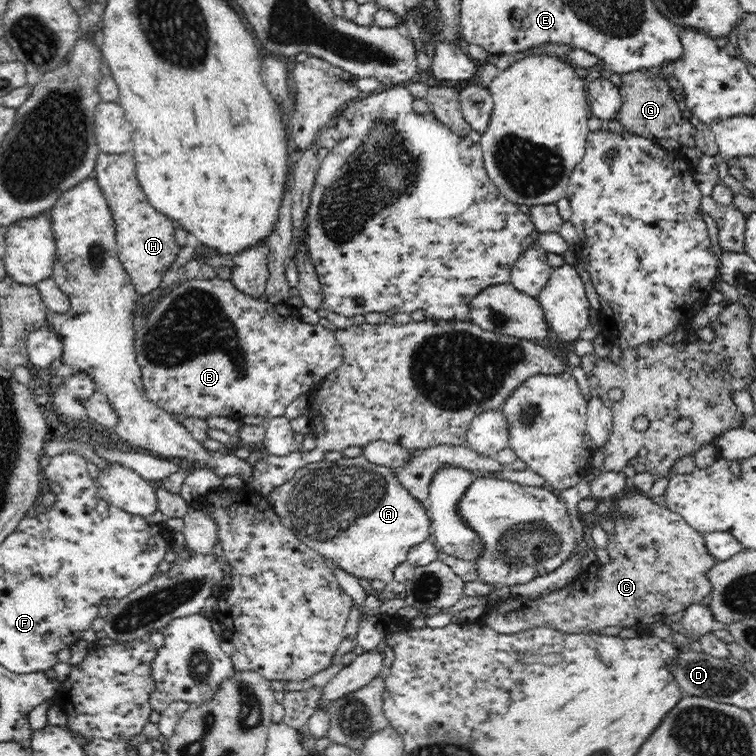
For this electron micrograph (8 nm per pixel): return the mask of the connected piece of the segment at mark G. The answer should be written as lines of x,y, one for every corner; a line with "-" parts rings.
638,70
633,73
624,73
622,87
619,88
622,106
616,118
628,132
653,140
671,139
680,144
682,149
696,147
696,129
687,116
680,112
678,103
674,99
675,92
671,84
654,77
649,70

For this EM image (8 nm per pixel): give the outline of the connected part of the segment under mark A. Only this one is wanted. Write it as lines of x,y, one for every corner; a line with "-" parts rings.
362,455
354,458
341,457
333,462
322,460
320,462
307,464
304,468
299,468
295,472
295,475
291,477
289,481
286,481
286,484
280,486
280,515
278,516
281,518
282,524
286,525
286,528
289,528
306,546
322,555
332,567
340,567
340,570
356,577
358,580
364,579
370,582
373,580
382,580
382,582
386,583
392,582
394,568
396,568
398,564
402,564
406,561
409,548
425,540
430,540
430,534
432,533
430,517
428,517
424,505
418,500
415,500
415,498
398,483
398,479
392,475
391,468
367,461

